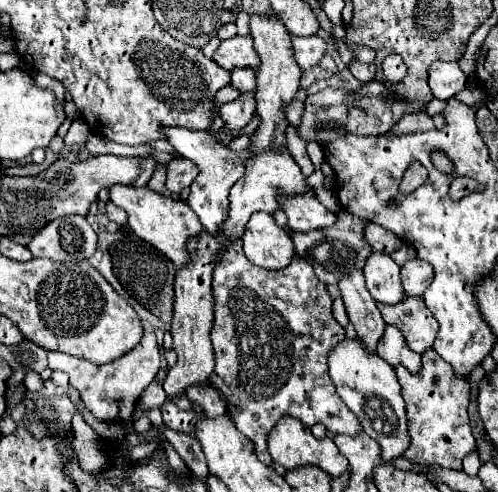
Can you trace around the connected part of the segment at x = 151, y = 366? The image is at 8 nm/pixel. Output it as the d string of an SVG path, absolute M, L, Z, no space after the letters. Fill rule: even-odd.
M145 332L141 342L131 352L127 352L121 358L117 358L109 364L103 364L103 366L91 364L91 362L81 360L81 358L73 358L73 356L63 354L63 352L51 352L51 350L47 352L49 368L69 374L69 384L79 390L81 402L87 406L87 410L97 420L105 420L105 422L117 422L117 420L127 422L127 420L131 420L139 396L143 394L143 390L153 382L153 378L159 372L159 360L161 360L159 346L157 346L157 338L153 332ZM103 402L109 406L113 404L115 412L111 408L103 408L101 406Z

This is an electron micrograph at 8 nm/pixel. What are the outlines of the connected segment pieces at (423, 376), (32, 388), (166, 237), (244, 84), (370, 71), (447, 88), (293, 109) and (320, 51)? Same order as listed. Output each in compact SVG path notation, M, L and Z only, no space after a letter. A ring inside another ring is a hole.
M433 350L423 352L423 368L417 374L407 372L407 368L397 366L397 378L407 406L411 448L407 448L405 458L417 464L431 464L451 470L463 470L461 460L471 450L475 450L475 438L471 434L467 404L469 404L469 382L455 378L451 366Z
M27 372L23 384L25 384L25 388L27 388L29 392L37 392L37 390L43 388L43 380L41 380L41 376L39 376L37 372Z
M111 186L109 188L111 200L123 208L129 214L129 228L145 242L149 242L153 248L157 248L161 254L165 254L175 268L183 268L191 262L191 256L187 254L187 242L191 238L197 238L199 232L203 232L203 226L199 224L199 218L195 212L191 212L187 202L175 202L171 198L165 198L151 188L131 188L131 186Z
M251 68L231 70L231 80L233 80L233 86L239 88L241 92L255 90L255 70L251 70Z
M357 58L351 60L349 70L351 70L351 74L353 74L359 82L363 82L363 84L367 84L367 82L371 82L371 80L375 78L375 64L363 64L363 62L359 62Z
M436 61L429 66L429 86L437 100L449 100L465 88L467 76L457 62Z
M299 90L297 98L287 106L287 120L291 122L291 126L299 126L301 124L301 116L303 116L303 108L305 108L305 100L307 100L307 90Z
M309 36L309 38L293 38L293 56L301 70L313 68L325 54L327 42L321 36Z

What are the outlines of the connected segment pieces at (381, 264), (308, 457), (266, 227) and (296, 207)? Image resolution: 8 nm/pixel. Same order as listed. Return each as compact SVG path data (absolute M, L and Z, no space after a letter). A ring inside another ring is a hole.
M373 254L365 264L365 284L375 302L399 304L407 298L401 286L401 268L387 254Z
M291 416L279 418L279 422L273 426L273 430L267 436L267 444L269 444L269 454L273 456L273 460L277 464L283 464L287 470L293 470L293 468L299 468L305 464L313 464L313 466L319 466L321 470L325 470L329 476L339 476L349 466L349 462L341 456L341 452L337 450L335 442L329 436L315 438L307 426L303 426L297 418L291 418Z
M255 212L249 218L241 242L245 256L267 270L285 268L295 256L291 236L287 230L279 228L267 212Z
M301 194L295 198L283 200L281 208L285 210L289 222L287 226L295 232L309 232L309 230L319 230L335 224L337 216L327 210L315 194Z

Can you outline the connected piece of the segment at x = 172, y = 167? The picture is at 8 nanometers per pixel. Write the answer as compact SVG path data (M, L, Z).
M175 158L173 162L167 164L167 180L165 186L171 192L181 192L183 188L191 186L191 182L195 180L197 172L195 172L195 164L191 164L191 160L187 158Z

